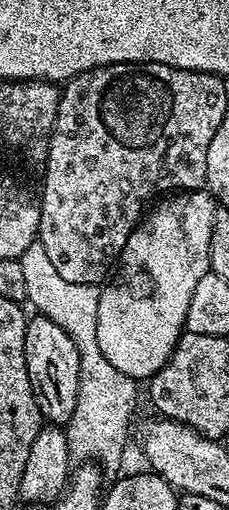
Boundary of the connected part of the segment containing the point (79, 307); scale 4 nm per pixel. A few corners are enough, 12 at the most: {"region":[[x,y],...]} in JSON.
{"region":[[38,243],[27,304],[78,347],[73,462],[120,461],[137,382],[98,347],[95,285],[62,279]]}

